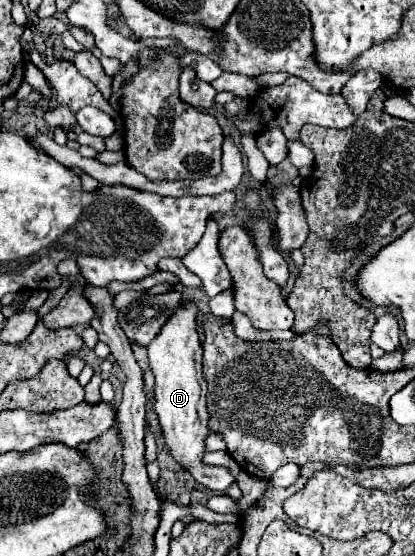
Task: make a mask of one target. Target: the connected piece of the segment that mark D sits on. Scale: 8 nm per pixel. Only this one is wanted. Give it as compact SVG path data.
M188 303L174 311L174 315L168 319L168 323L162 327L158 337L148 345L148 359L150 369L156 377L156 403L154 411L158 415L164 443L168 443L170 455L174 461L190 473L200 485L206 489L224 493L226 487L234 481L234 477L214 465L206 465L202 461L202 455L206 453L204 439L212 433L208 427L208 409L206 409L206 379L202 371L202 345L196 333L196 315L198 307Z

